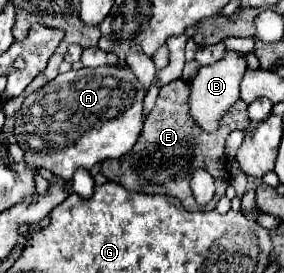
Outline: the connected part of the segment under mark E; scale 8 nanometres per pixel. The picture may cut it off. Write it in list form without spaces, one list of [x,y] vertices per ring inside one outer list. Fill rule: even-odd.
[[[173,80],[171,84],[163,86],[157,98],[157,106],[153,112],[145,118],[145,132],[139,134],[135,146],[121,158],[109,158],[101,162],[101,174],[125,186],[127,190],[133,192],[145,192],[145,194],[169,194],[177,196],[185,210],[189,212],[209,212],[215,208],[217,200],[225,194],[229,186],[229,172],[225,166],[225,138],[233,130],[245,130],[251,122],[247,118],[247,104],[237,100],[229,114],[225,114],[225,122],[221,124],[221,130],[215,134],[205,134],[191,118],[189,118],[189,108],[187,108],[187,94],[189,94],[189,84],[183,80]],[[197,168],[207,168],[209,174],[217,180],[217,194],[207,206],[199,206],[193,198],[193,192],[189,188],[191,172]]]

